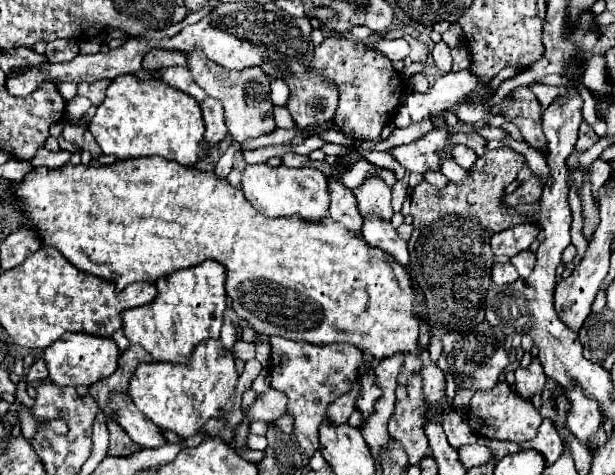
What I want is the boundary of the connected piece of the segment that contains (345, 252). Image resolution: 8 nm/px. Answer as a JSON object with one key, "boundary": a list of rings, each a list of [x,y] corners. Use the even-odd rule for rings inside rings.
{"boundary":[[[161,156],[117,160],[111,166],[83,166],[83,164],[71,166],[71,164],[65,164],[63,168],[57,168],[57,170],[37,168],[37,170],[29,172],[25,176],[25,180],[17,184],[17,196],[23,200],[23,208],[29,214],[31,226],[35,226],[41,232],[45,246],[57,248],[79,270],[95,274],[105,280],[111,280],[119,288],[123,288],[125,284],[131,284],[131,282],[155,284],[159,278],[165,278],[165,276],[169,276],[177,270],[183,270],[183,268],[191,268],[199,262],[205,262],[205,258],[213,258],[219,264],[223,264],[227,270],[225,290],[227,290],[227,296],[233,300],[233,310],[237,312],[237,316],[247,320],[249,326],[255,328],[263,336],[283,336],[289,340],[305,340],[305,342],[311,342],[317,346],[325,346],[325,344],[333,344],[333,342],[347,342],[347,344],[359,348],[361,352],[369,354],[375,360],[383,360],[387,356],[393,356],[395,352],[411,352],[411,354],[419,352],[417,314],[425,316],[425,302],[417,290],[411,290],[411,286],[409,286],[411,276],[401,268],[401,264],[397,264],[393,260],[393,256],[381,252],[379,248],[365,244],[365,240],[361,236],[353,236],[347,228],[341,228],[341,224],[335,224],[329,218],[319,220],[317,224],[309,224],[309,222],[301,220],[299,216],[267,218],[249,204],[249,200],[245,198],[241,188],[231,186],[225,178],[217,178],[215,172],[187,168],[177,162],[169,162]]]}

